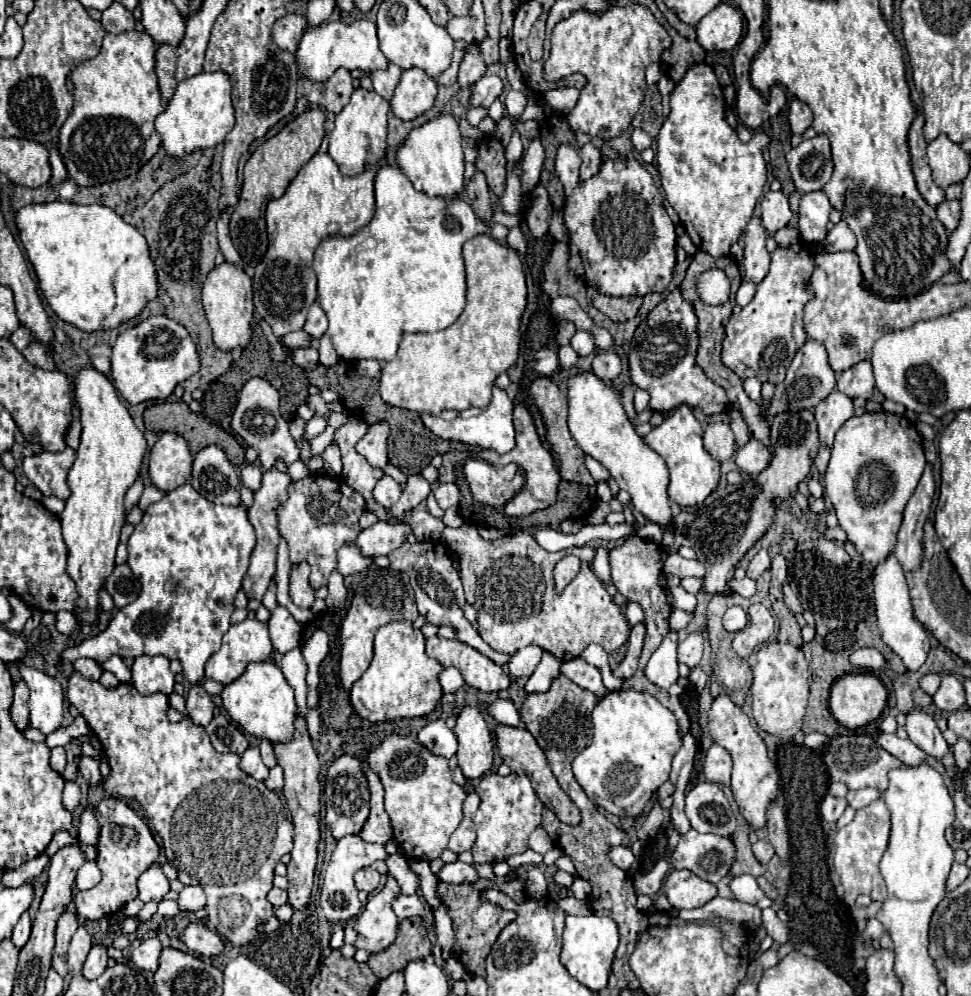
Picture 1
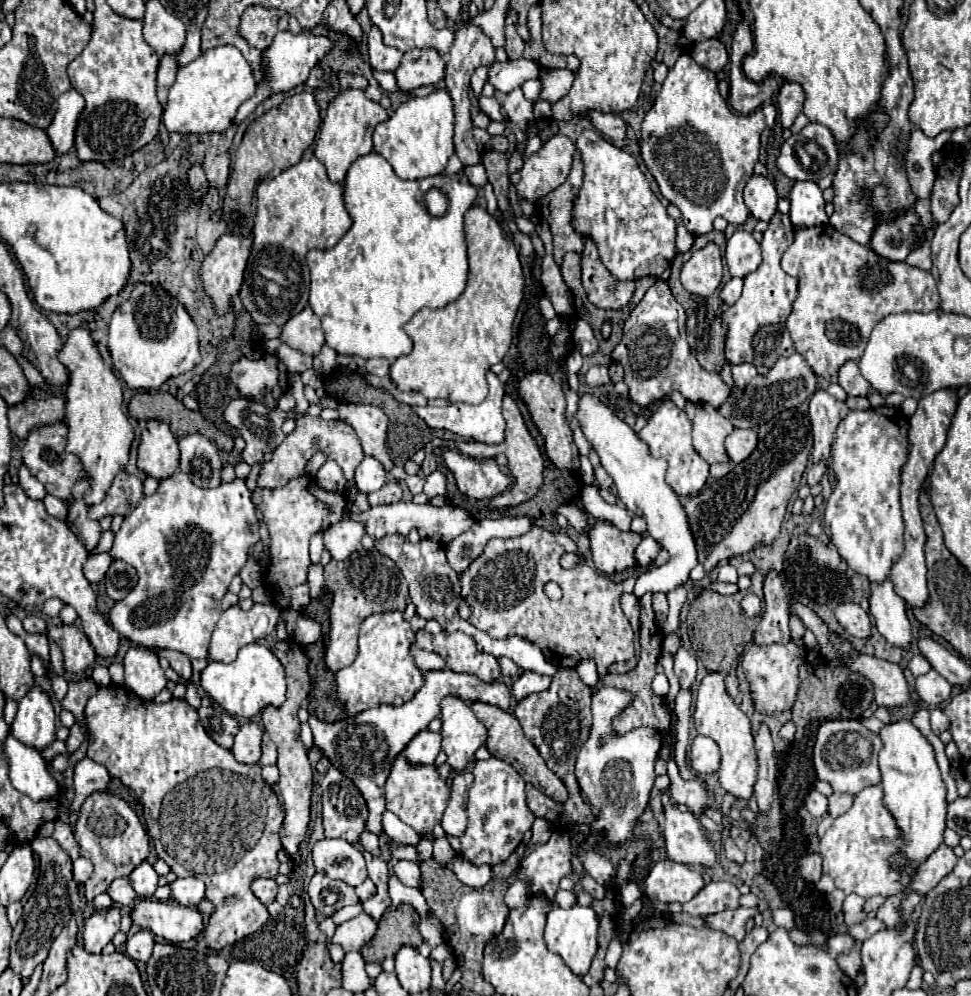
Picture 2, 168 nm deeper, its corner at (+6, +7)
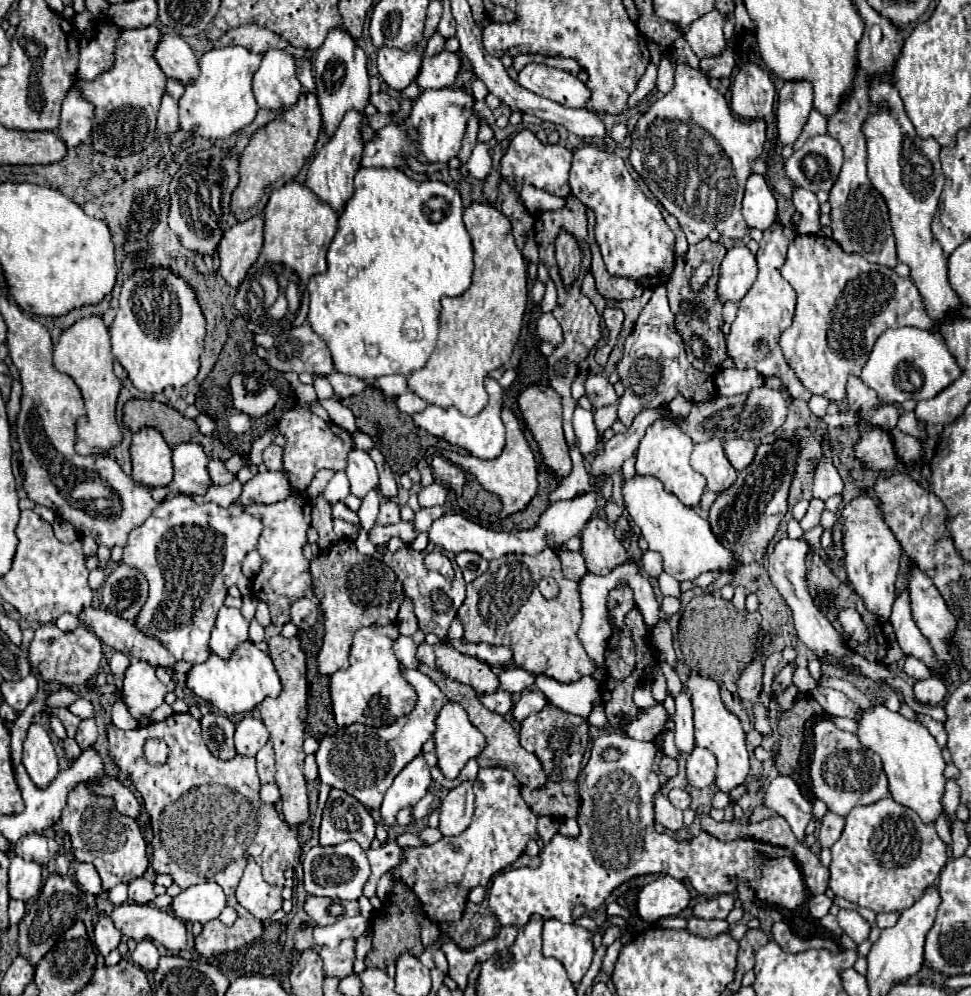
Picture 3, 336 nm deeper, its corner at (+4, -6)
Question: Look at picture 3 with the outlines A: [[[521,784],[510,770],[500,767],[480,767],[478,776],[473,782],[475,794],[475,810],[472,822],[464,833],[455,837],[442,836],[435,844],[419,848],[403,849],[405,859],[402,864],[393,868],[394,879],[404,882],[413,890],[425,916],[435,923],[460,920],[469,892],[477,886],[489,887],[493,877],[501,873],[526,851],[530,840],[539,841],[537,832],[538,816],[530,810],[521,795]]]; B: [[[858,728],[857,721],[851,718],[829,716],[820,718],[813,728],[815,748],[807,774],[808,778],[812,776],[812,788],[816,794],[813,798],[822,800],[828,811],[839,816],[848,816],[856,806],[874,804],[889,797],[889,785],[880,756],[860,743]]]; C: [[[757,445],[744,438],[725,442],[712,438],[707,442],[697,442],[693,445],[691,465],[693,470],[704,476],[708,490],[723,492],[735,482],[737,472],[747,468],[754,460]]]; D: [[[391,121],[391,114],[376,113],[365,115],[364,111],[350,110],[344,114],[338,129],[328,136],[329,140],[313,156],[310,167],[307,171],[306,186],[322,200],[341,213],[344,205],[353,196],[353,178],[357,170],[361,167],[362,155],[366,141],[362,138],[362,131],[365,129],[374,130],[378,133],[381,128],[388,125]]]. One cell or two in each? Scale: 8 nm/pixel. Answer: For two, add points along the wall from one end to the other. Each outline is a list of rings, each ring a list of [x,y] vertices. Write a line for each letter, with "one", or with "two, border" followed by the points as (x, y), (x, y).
A: one
B: two, border (831, 718), (843, 731), (856, 734)
C: two, border (724, 442), (722, 444), (723, 452), (729, 463), (737, 471)
D: one

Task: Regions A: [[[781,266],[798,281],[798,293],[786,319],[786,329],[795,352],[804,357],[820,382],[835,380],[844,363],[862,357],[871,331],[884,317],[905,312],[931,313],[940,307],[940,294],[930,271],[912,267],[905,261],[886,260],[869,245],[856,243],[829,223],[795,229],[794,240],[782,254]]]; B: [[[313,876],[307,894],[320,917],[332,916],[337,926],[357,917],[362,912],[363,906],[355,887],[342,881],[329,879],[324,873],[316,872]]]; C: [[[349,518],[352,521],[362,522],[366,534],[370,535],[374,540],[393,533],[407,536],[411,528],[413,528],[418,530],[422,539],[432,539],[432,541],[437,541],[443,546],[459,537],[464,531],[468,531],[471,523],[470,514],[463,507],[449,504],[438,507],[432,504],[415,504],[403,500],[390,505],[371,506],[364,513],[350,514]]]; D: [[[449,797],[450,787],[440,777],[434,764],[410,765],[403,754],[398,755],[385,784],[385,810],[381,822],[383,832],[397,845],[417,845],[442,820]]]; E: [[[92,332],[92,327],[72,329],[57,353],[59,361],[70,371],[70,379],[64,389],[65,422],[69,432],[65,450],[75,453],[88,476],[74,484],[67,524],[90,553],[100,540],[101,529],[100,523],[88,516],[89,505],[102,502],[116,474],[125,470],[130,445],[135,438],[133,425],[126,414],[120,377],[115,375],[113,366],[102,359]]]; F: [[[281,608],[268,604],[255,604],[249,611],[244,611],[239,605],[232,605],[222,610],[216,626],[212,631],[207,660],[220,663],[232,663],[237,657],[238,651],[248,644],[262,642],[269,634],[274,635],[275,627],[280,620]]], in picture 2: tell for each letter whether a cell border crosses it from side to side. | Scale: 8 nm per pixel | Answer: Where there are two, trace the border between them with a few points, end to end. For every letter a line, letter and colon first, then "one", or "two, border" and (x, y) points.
A: one
B: two, border (359, 902), (346, 905), (332, 915)
C: one
D: two, border (385, 810), (391, 811), (422, 836)
E: one
F: one

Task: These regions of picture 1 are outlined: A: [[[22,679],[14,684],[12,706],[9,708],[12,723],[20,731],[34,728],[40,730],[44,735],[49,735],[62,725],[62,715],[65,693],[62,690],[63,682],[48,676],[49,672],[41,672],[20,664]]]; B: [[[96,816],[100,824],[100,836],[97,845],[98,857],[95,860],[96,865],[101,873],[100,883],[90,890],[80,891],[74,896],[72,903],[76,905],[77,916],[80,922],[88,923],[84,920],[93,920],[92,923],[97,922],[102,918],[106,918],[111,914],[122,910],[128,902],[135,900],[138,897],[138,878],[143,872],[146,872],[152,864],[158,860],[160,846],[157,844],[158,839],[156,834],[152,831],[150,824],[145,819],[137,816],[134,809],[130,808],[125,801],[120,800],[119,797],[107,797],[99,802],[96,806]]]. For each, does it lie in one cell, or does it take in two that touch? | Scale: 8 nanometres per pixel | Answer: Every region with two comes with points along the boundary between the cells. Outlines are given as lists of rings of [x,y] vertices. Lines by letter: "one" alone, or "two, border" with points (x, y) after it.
A: two, border (22, 678), (28, 689), (28, 723), (31, 726)
B: one

